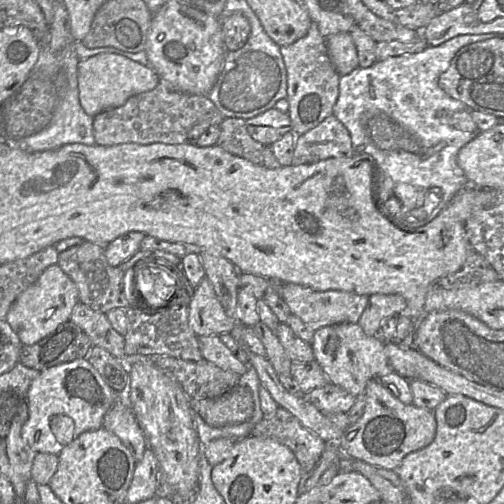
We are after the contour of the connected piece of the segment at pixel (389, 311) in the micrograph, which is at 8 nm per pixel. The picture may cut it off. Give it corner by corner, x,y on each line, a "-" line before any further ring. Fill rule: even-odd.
374,294
369,296
368,304
357,322
367,336
379,336
382,323
407,311
407,302
397,294

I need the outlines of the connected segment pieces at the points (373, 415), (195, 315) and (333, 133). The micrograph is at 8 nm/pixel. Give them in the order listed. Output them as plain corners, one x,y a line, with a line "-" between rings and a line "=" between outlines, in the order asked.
378,379
368,382
366,405
363,415
348,427
340,446
344,454
368,464
394,470
406,455
428,446
436,435
436,419
433,410
404,404
=
204,277
188,305
188,322
197,337
229,333
236,319
227,316
211,282
=
333,115
319,125
296,137
292,164
313,164
329,158
348,158
355,155
350,134

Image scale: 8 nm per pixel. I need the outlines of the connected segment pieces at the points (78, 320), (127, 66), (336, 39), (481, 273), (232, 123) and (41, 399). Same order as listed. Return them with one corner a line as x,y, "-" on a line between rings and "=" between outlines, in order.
78,301
70,321
84,331
93,346
104,348
114,357
126,361
124,337
112,327
106,313
95,311
=
102,53
81,59
78,63
77,77
80,104
92,117
123,105
132,96
153,90
161,81
150,65
142,65
115,53
=
340,32
325,38
328,56
340,76
359,68
357,49
350,32
=
471,252
458,271
439,279
436,285
444,289
455,289
498,280
498,274
486,259
476,252
=
231,117
222,121
216,145
254,164
263,165
265,145
251,137
246,127
246,120
242,118
=
80,358
40,371
31,383
28,393
29,416
21,435
36,453
58,455
64,445
56,440
51,429
52,416
68,416
75,423
74,436
103,427
103,418
118,400
119,394
111,388
86,358

